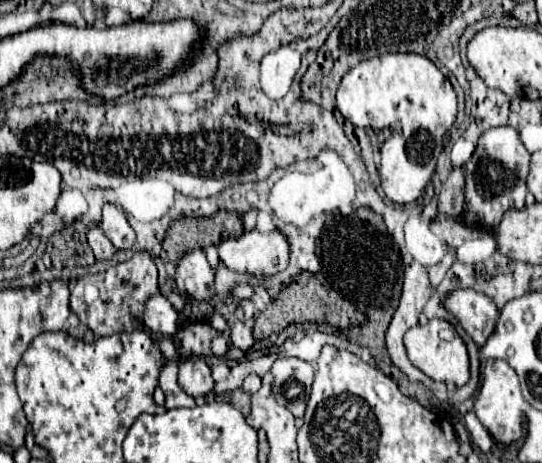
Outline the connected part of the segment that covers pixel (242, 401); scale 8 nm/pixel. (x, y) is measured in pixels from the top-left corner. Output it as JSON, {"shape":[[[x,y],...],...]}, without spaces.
{"shape":[[[236,389],[236,391],[228,391],[228,393],[224,393],[222,395],[222,399],[224,401],[228,401],[228,403],[232,403],[236,409],[240,409],[244,415],[248,415],[250,413],[250,395],[248,393],[244,393],[242,389]]]}

